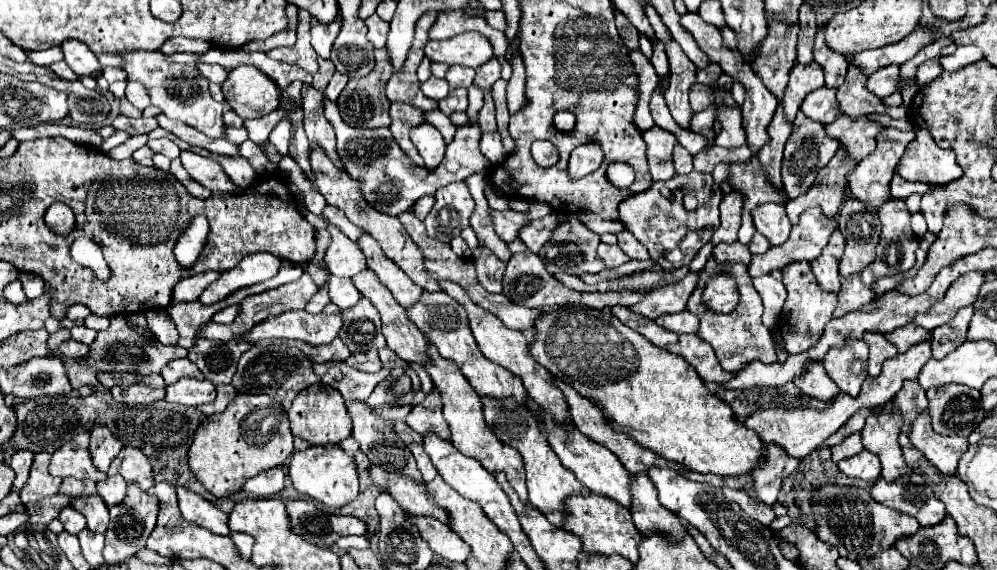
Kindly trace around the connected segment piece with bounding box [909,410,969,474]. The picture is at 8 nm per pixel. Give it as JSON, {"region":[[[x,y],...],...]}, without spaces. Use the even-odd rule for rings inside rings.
{"region":[[[923,410],[911,424],[909,440],[927,456],[933,466],[939,468],[941,474],[955,474],[957,462],[969,446],[967,438],[963,436],[939,436],[931,428],[931,418],[927,416],[927,410]]]}

